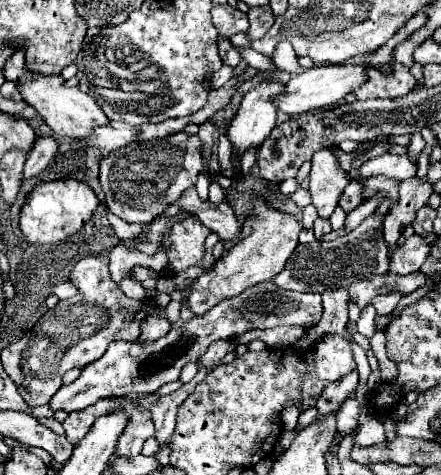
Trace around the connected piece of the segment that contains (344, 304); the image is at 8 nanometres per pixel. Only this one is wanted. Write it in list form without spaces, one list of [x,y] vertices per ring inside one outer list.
[[[338,288],[338,290],[328,290],[322,294],[324,302],[324,316],[318,326],[310,332],[308,338],[300,340],[298,346],[306,350],[306,344],[312,344],[318,336],[336,332],[336,334],[346,334],[346,322],[348,322],[348,288]]]

